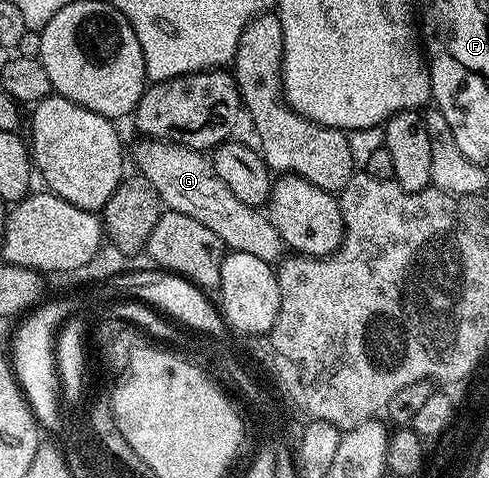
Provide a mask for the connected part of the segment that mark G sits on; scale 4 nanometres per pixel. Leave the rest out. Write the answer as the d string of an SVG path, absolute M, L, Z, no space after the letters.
M140 140L136 146L136 166L140 169L137 171L154 184L167 209L182 212L182 216L194 216L198 224L206 224L229 251L250 252L250 256L258 256L258 260L266 260L269 264L279 263L285 257L282 236L278 236L278 228L274 228L267 213L250 204L242 204L242 200L222 184L207 153L173 142Z

